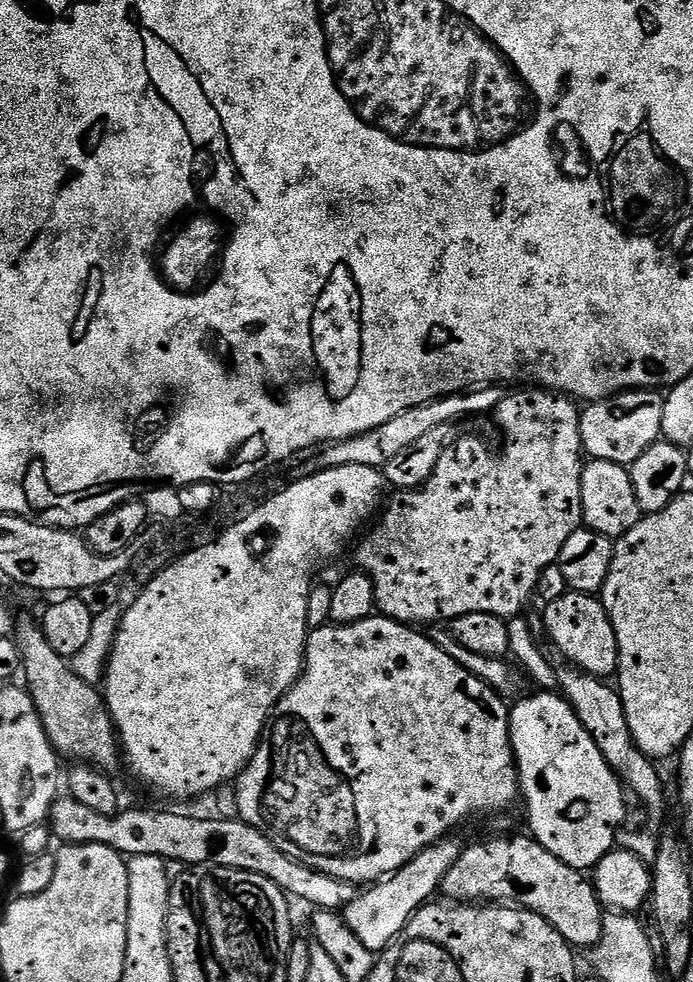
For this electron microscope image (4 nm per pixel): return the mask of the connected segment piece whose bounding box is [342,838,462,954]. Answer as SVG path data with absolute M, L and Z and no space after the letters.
M456 838L438 840L429 848L422 849L410 863L403 864L391 876L365 887L356 895L354 902L350 902L342 910L346 926L350 926L354 934L358 934L358 939L361 940L362 946L366 946L366 950L380 954L387 949L384 947L391 940L399 941L410 918L435 897L432 895L441 889L450 866L458 862L462 851L462 844L452 839Z

